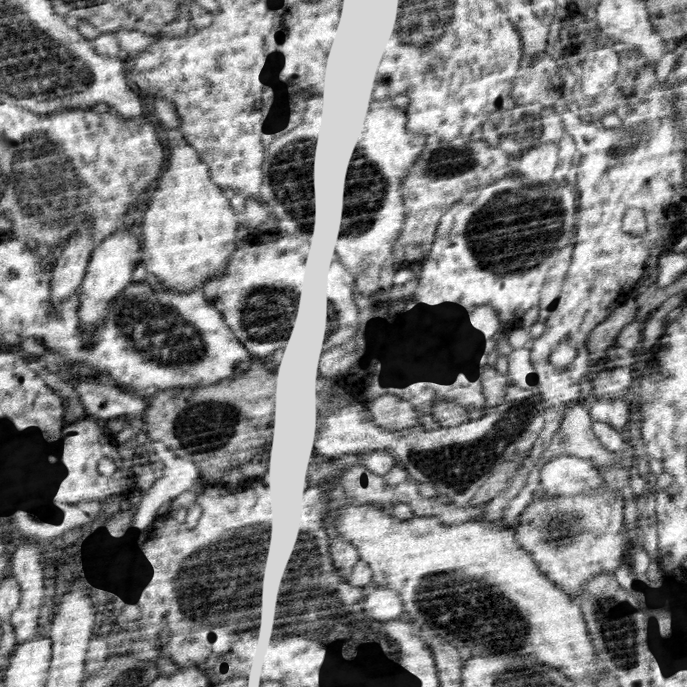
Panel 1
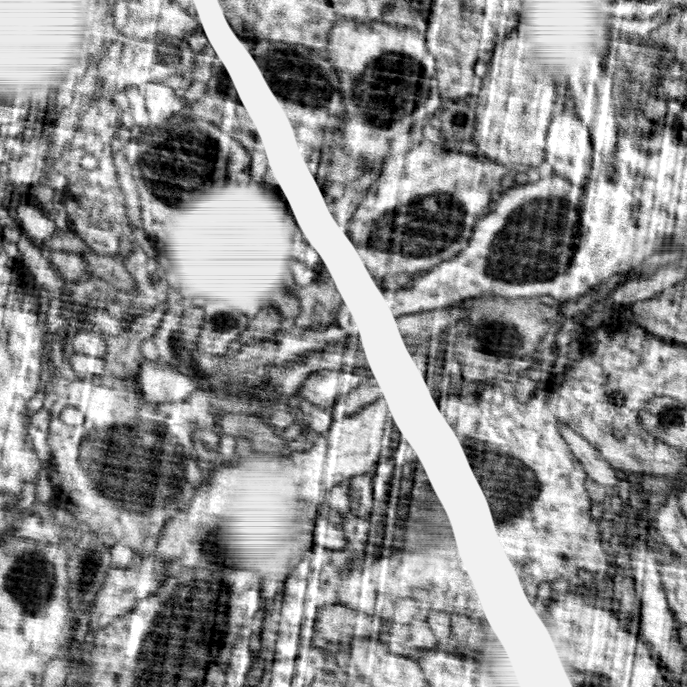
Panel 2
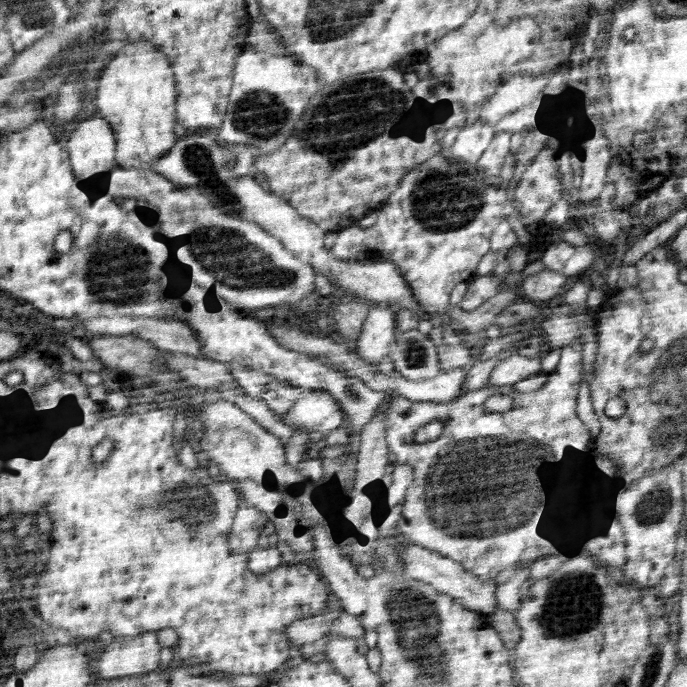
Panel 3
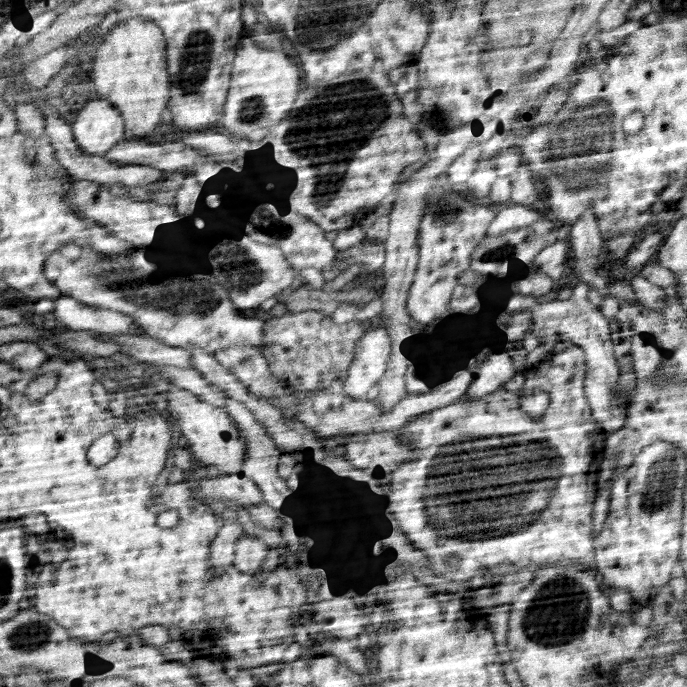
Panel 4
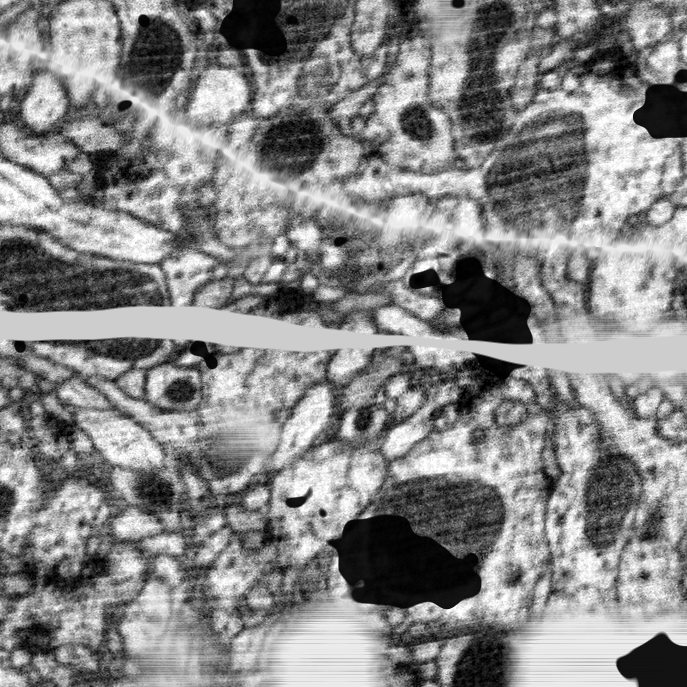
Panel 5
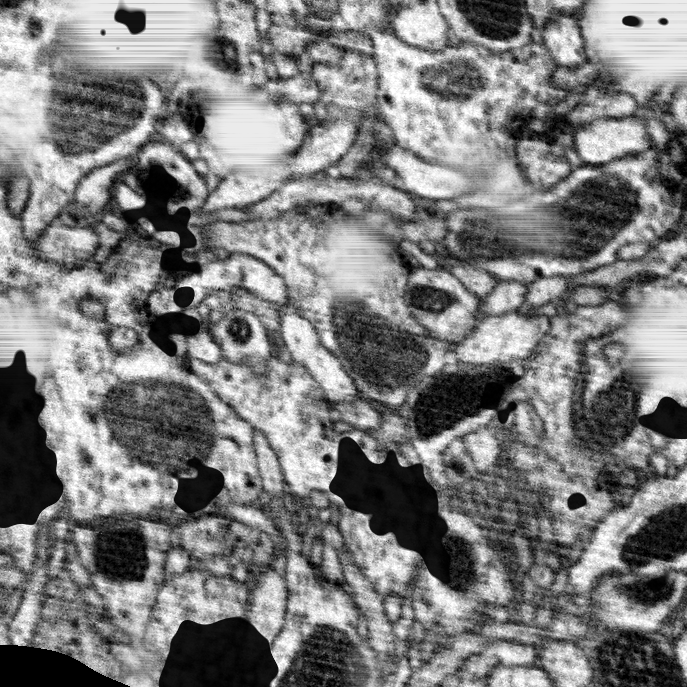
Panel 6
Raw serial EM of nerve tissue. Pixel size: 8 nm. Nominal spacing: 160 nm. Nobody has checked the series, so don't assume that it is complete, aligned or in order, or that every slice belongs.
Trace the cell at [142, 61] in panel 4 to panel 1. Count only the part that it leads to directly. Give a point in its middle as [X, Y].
[189, 230]

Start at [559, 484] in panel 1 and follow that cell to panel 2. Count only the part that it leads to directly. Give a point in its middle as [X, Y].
[160, 382]

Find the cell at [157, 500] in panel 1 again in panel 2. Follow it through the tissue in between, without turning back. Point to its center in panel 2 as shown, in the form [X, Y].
[599, 470]

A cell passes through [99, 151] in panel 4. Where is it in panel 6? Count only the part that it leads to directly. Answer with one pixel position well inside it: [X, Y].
[564, 36]

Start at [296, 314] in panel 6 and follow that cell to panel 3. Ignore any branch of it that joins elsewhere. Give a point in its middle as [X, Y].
[378, 334]

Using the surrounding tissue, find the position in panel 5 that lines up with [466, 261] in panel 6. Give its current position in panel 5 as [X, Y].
[139, 349]

